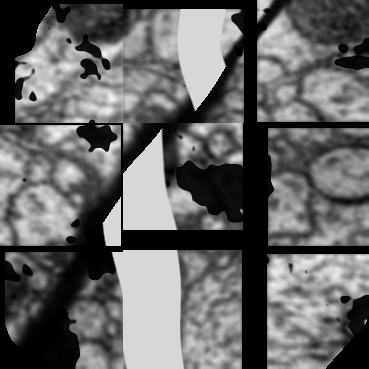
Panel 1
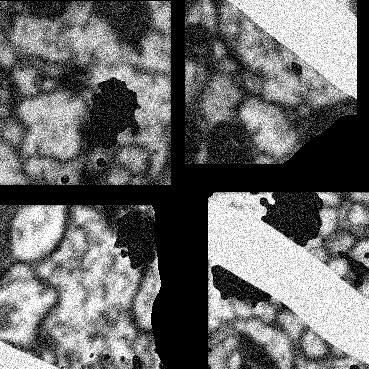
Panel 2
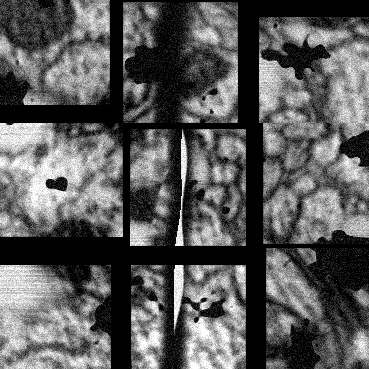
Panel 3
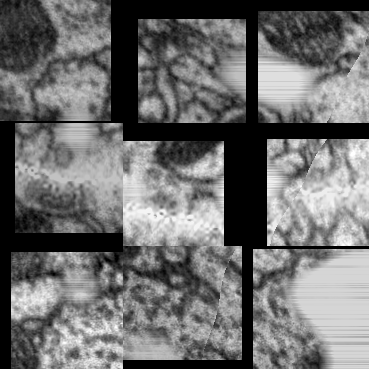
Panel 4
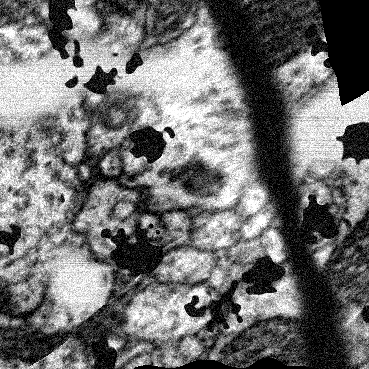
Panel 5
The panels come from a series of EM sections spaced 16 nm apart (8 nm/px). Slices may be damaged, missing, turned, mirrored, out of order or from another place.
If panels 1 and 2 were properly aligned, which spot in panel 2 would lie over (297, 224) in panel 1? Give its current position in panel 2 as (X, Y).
(44, 300)

